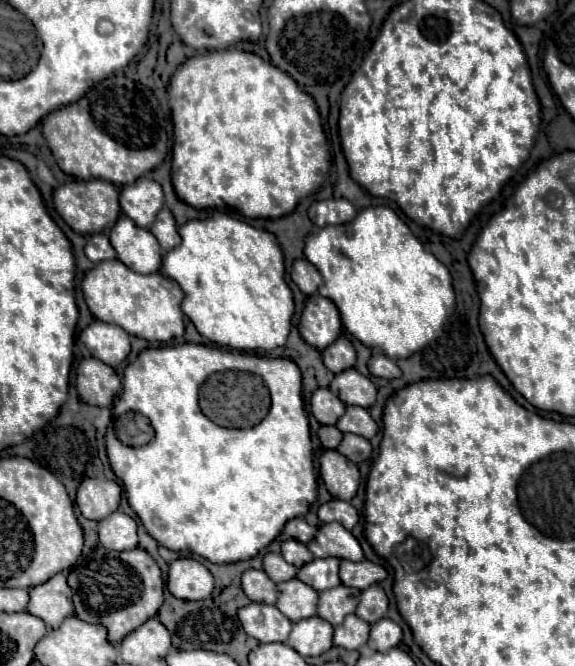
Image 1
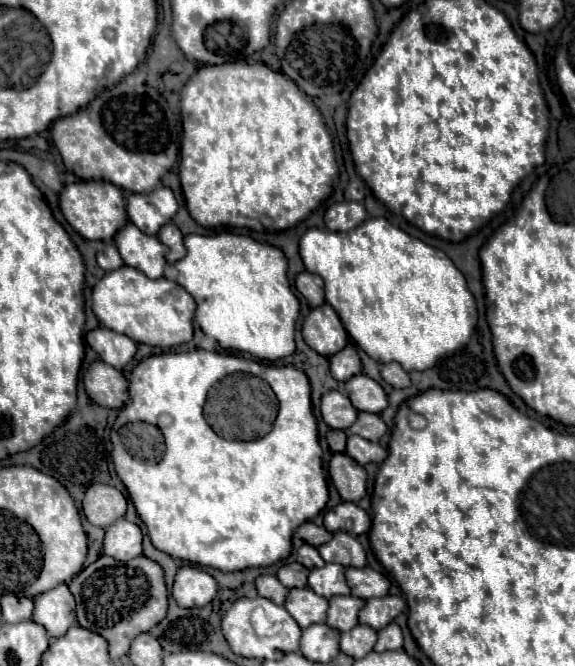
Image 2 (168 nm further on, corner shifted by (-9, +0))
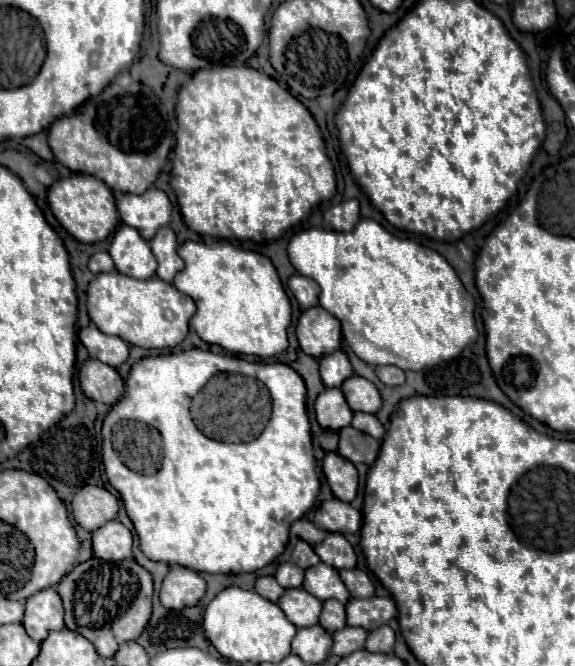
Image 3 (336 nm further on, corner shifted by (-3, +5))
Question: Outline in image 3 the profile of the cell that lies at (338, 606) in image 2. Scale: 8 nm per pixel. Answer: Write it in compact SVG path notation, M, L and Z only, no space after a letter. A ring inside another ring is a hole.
M326 600L320 614L320 626L330 634L342 630L346 626L346 604L338 600Z

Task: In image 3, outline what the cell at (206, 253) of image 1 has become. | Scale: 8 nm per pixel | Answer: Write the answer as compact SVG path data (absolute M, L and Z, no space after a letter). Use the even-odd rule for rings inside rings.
M186 240L178 248L180 258L184 260L184 270L180 270L172 284L188 294L196 302L196 314L192 316L192 328L196 334L208 342L218 344L228 352L234 354L254 354L260 358L268 358L274 354L280 354L288 348L286 330L290 326L290 300L282 288L282 282L278 278L278 272L272 264L272 260L264 254L244 250L230 240L214 240L210 244L206 242L194 242Z

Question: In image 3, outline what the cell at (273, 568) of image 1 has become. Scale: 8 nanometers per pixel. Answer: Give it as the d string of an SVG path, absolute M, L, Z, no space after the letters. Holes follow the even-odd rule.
M284 562L276 568L274 578L282 588L300 588L304 582L304 568L294 562Z

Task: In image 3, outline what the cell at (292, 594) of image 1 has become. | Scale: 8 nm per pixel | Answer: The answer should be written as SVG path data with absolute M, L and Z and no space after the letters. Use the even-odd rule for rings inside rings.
M288 588L284 596L280 596L278 606L296 628L318 624L318 616L322 612L322 602L304 588Z

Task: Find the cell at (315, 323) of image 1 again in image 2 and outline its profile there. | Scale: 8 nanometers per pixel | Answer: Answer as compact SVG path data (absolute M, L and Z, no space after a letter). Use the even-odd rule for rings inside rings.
M328 303L314 307L302 325L304 341L316 353L330 357L348 345L348 333Z

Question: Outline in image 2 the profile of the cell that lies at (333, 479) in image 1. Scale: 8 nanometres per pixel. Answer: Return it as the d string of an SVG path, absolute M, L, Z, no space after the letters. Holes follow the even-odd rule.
M334 453L328 465L330 479L342 501L358 503L366 493L366 471L346 453Z

